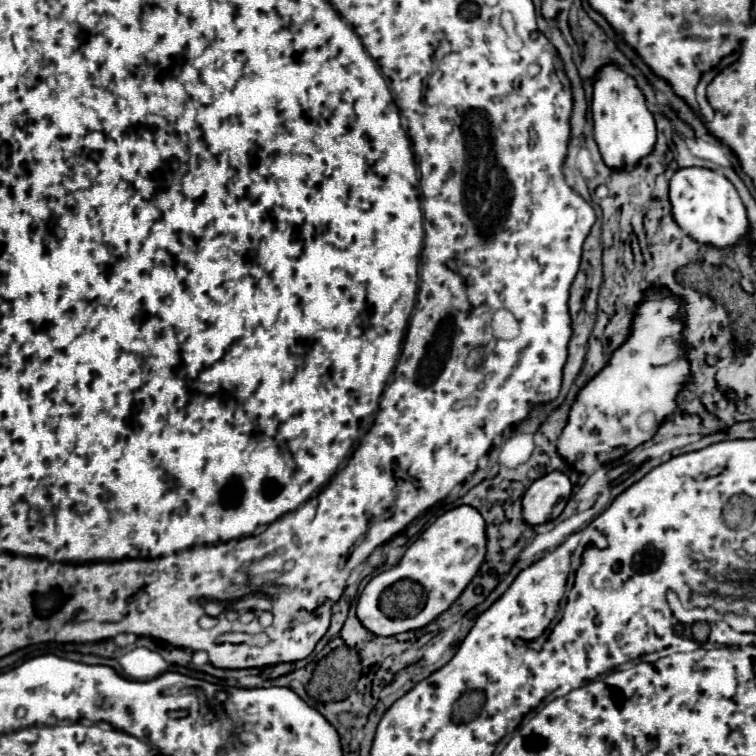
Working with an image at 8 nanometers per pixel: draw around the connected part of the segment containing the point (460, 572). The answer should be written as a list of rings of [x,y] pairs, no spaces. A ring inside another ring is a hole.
[[[458,506],[454,510],[448,510],[420,534],[420,538],[404,552],[396,566],[376,574],[366,584],[356,606],[358,620],[362,622],[364,628],[378,636],[394,636],[400,632],[424,628],[426,624],[436,620],[446,608],[450,608],[450,604],[462,594],[462,590],[476,576],[484,560],[484,554],[486,554],[486,522],[480,516],[480,512],[474,510],[472,506]]]

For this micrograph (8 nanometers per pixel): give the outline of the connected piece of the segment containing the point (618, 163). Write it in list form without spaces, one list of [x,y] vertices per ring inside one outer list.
[[[614,64],[604,66],[598,72],[598,78],[594,82],[592,118],[594,118],[594,138],[608,168],[612,170],[634,168],[642,158],[652,154],[656,144],[654,118],[646,108],[646,100],[642,92],[636,88],[634,78]]]

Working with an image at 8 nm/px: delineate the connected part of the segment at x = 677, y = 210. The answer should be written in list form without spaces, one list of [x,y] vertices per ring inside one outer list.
[[[680,168],[670,180],[670,204],[674,222],[698,244],[728,250],[744,242],[750,232],[746,208],[730,180],[708,168]]]

